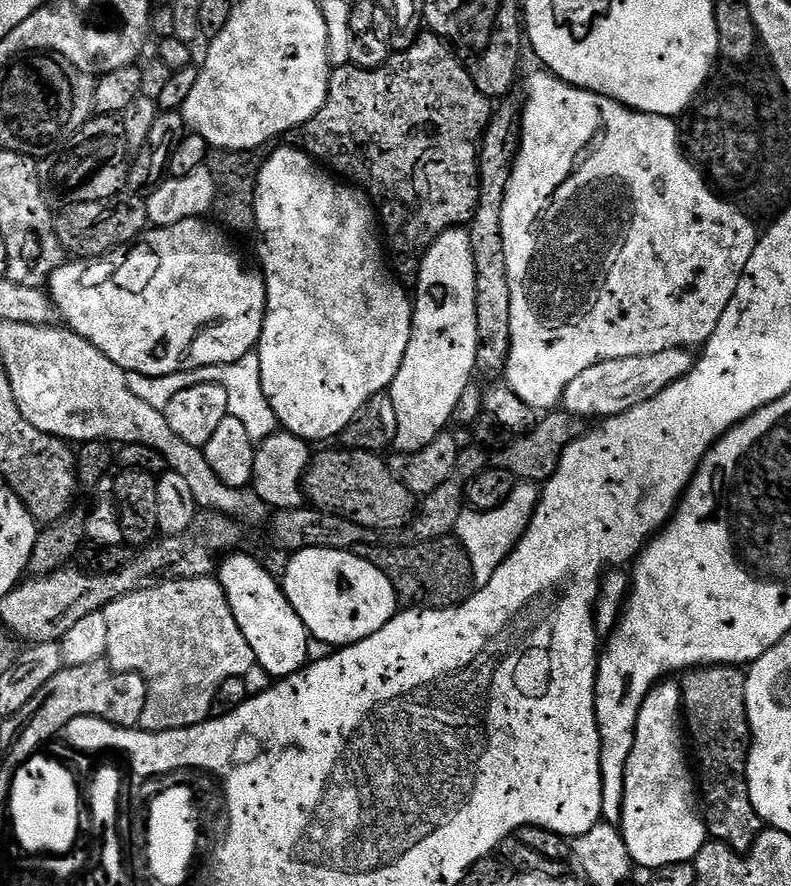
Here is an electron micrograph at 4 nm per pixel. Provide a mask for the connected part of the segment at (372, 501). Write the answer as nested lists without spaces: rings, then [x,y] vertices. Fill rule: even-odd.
[[[320,452],[311,457],[304,473],[302,487],[305,497],[322,512],[337,512],[358,526],[377,533],[388,532],[409,523],[414,516],[414,497],[398,478],[392,476],[387,463],[374,452]]]

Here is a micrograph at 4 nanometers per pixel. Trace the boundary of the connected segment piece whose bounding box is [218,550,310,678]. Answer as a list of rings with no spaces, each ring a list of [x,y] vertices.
[[[236,550],[219,561],[218,579],[230,602],[234,622],[238,622],[238,630],[242,630],[246,642],[250,642],[250,650],[254,650],[254,658],[262,670],[272,678],[283,678],[292,676],[309,663],[308,627],[302,618],[298,618],[294,606],[290,606],[277,577],[275,580],[254,557],[247,556],[244,550]]]

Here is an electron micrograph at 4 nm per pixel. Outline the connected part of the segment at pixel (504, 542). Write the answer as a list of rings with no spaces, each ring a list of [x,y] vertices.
[[[520,482],[510,494],[510,498],[506,498],[506,502],[502,502],[494,510],[489,512],[464,510],[462,512],[454,535],[470,558],[472,578],[477,585],[490,582],[490,578],[494,578],[494,570],[498,570],[498,566],[502,566],[505,558],[516,549],[516,543],[528,528],[528,523],[532,521],[532,512],[536,508],[536,503],[540,501],[541,491],[539,483]]]

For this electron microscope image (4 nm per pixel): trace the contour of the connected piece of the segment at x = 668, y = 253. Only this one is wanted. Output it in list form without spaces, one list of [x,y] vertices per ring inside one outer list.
[[[539,70],[528,80],[528,97],[522,100],[522,115],[520,117],[520,135],[518,137],[518,147],[514,152],[511,169],[508,173],[508,185],[502,202],[502,242],[506,250],[506,270],[510,278],[510,354],[506,365],[506,383],[512,387],[514,394],[526,402],[526,406],[537,410],[552,410],[563,401],[566,386],[582,374],[582,370],[594,366],[598,362],[606,362],[614,358],[630,358],[631,356],[645,356],[646,354],[662,354],[662,350],[671,348],[695,349],[702,346],[714,334],[718,322],[722,322],[722,314],[726,314],[726,306],[730,306],[730,298],[734,298],[734,290],[738,290],[738,282],[746,270],[746,262],[750,262],[750,254],[754,254],[754,246],[758,239],[758,231],[754,225],[753,217],[744,215],[737,205],[721,198],[710,187],[707,180],[704,179],[699,168],[688,159],[683,147],[682,136],[678,131],[676,133],[675,119],[667,116],[655,116],[645,112],[636,112],[625,104],[619,104],[617,100],[611,100],[608,96],[599,96],[596,92],[587,92],[585,88],[575,88],[573,84],[568,84],[564,80],[559,80],[547,70]]]

